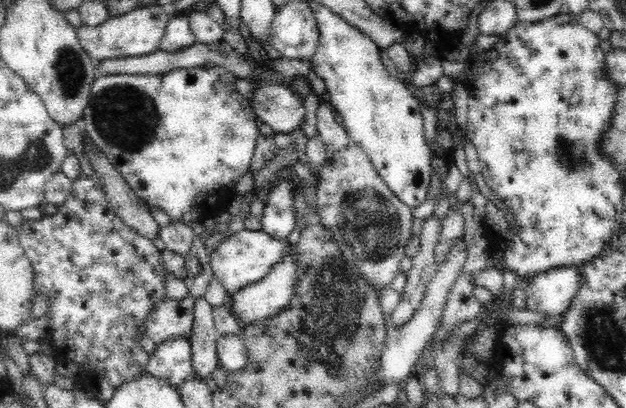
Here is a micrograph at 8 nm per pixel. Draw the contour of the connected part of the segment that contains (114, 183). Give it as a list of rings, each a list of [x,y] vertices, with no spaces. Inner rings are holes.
[[[86,133],[82,145],[83,156],[88,159],[97,178],[103,182],[109,208],[116,211],[121,221],[135,232],[151,240],[157,239],[161,227],[153,219],[149,206],[133,192],[133,188],[118,173],[111,160],[95,147]]]

